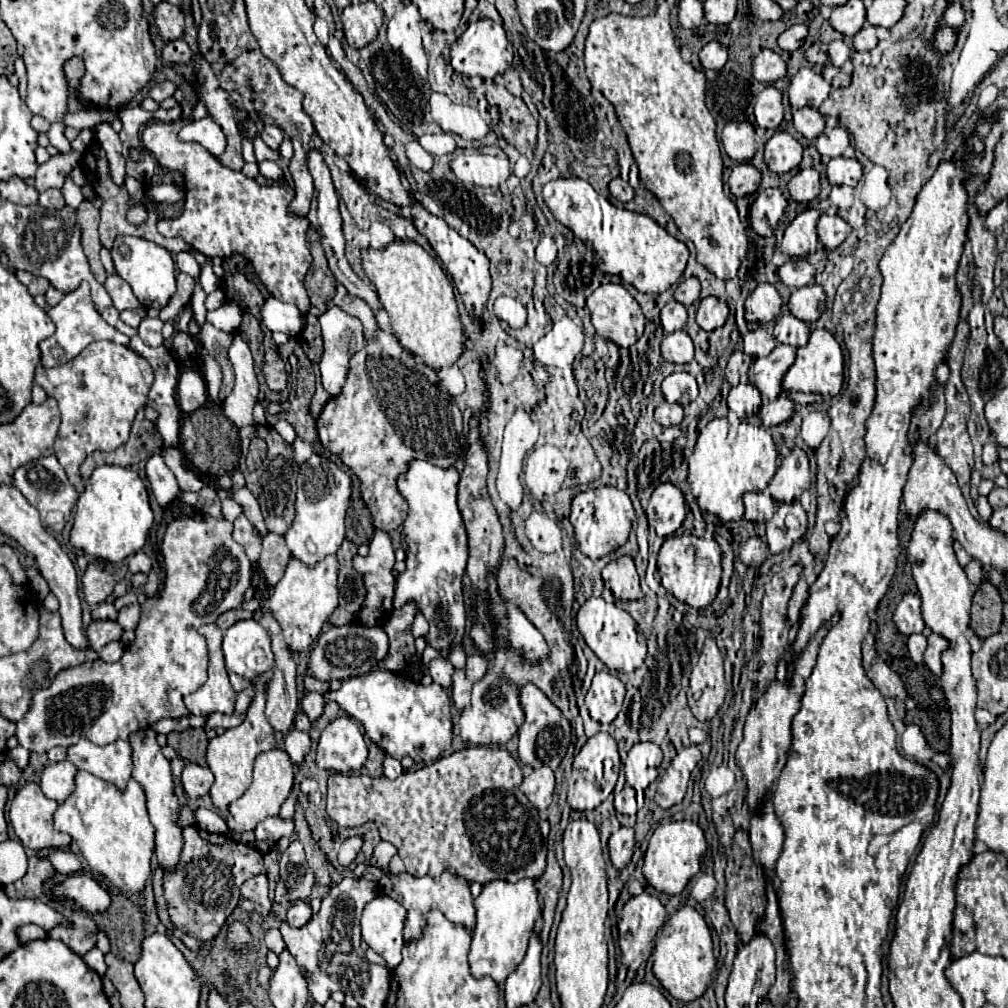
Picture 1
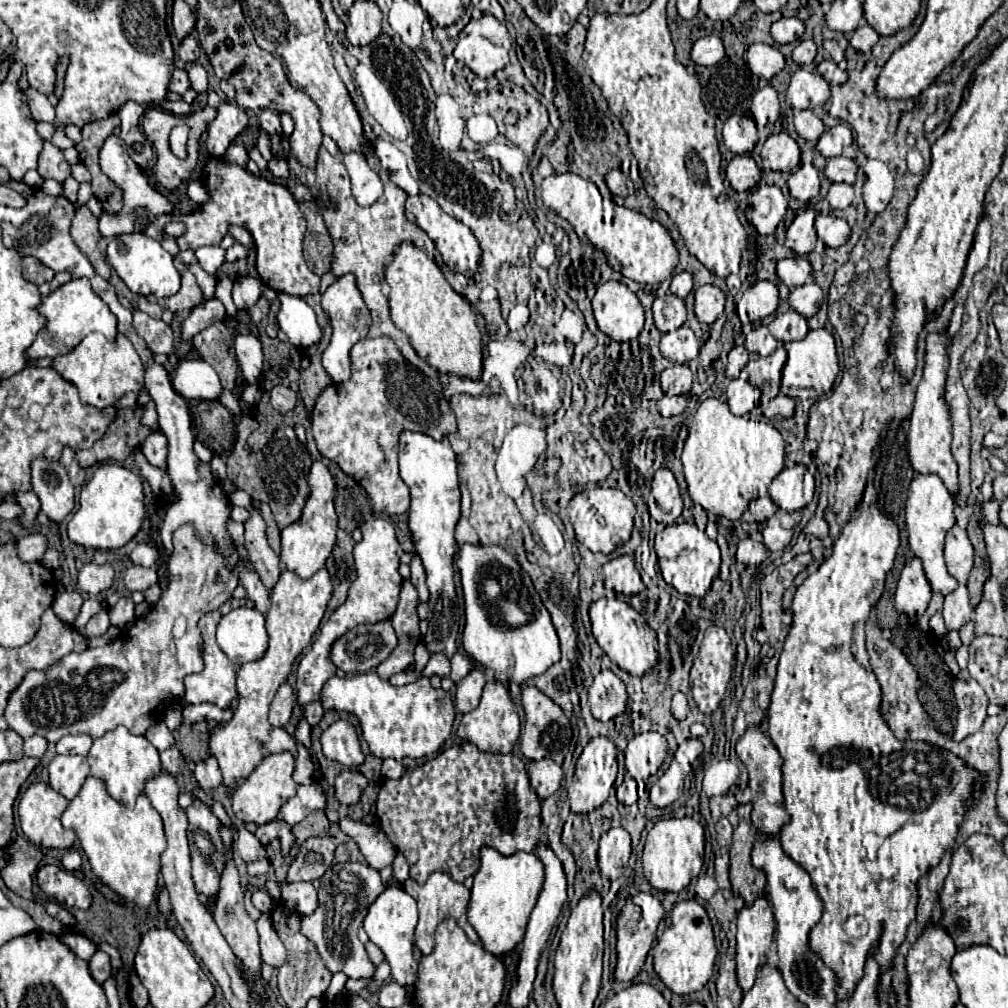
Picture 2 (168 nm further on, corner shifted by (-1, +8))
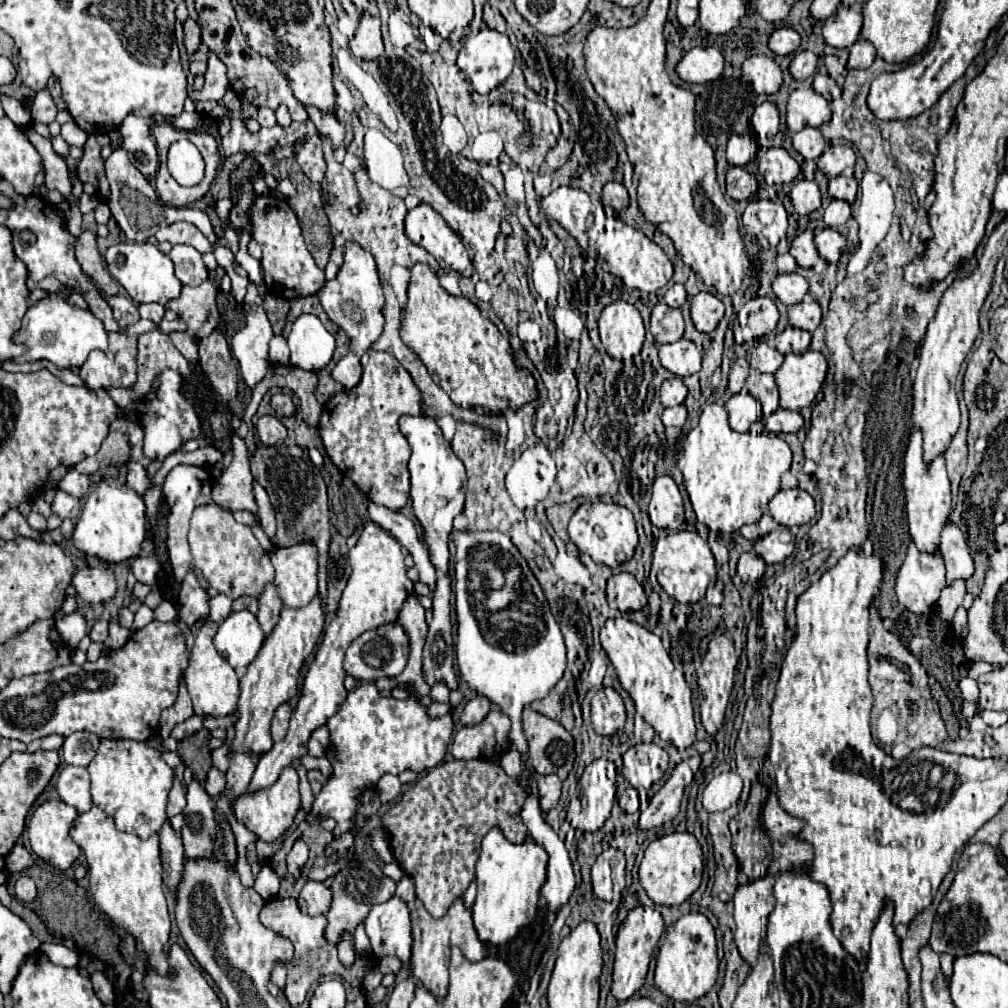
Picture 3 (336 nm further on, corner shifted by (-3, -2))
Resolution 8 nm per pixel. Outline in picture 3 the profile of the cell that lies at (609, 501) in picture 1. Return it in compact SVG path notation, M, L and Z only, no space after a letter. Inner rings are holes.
M590 502L590 504L582 504L570 524L568 524L568 534L570 540L578 546L580 552L590 554L590 558L594 562L606 564L610 568L630 560L634 556L634 548L638 544L638 534L636 534L636 526L634 526L634 514L624 508L618 506L614 502Z

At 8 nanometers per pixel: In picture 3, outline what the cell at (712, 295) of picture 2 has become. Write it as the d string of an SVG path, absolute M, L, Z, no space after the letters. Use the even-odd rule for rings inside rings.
M700 292L692 298L692 320L698 332L712 332L724 316L724 304L710 292Z

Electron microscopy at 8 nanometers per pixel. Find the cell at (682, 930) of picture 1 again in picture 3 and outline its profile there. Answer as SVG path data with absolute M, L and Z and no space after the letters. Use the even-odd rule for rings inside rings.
M690 912L668 928L666 940L656 956L656 986L662 994L678 1002L694 1002L708 994L718 978L718 956L714 928L700 912Z

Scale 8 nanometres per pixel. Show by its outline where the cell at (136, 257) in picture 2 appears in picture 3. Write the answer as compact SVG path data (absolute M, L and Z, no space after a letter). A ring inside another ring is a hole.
M114 244L106 252L106 264L110 274L124 286L124 290L130 294L130 298L138 304L142 302L156 302L166 304L172 298L178 298L180 294L180 280L174 276L172 260L162 254L154 244Z

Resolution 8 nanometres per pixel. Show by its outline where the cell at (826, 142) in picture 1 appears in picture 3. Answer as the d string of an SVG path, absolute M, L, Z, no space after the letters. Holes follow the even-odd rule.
M832 144L818 158L818 168L828 178L834 178L834 176L846 172L848 168L852 168L854 162L856 162L856 154L854 154L854 150L850 146L846 146L846 144Z

